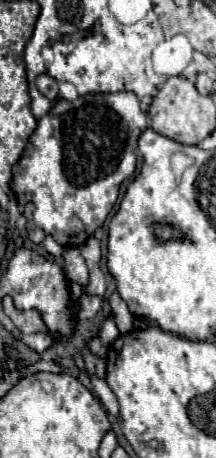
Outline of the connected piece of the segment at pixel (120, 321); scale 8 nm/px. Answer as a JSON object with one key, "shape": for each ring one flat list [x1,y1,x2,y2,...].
{"shape":[[114,292,110,296,110,306,112,306,112,312,116,314,116,326,122,334,130,332,132,330,132,314,128,312,128,306,124,304,124,300,120,300,120,294]]}

